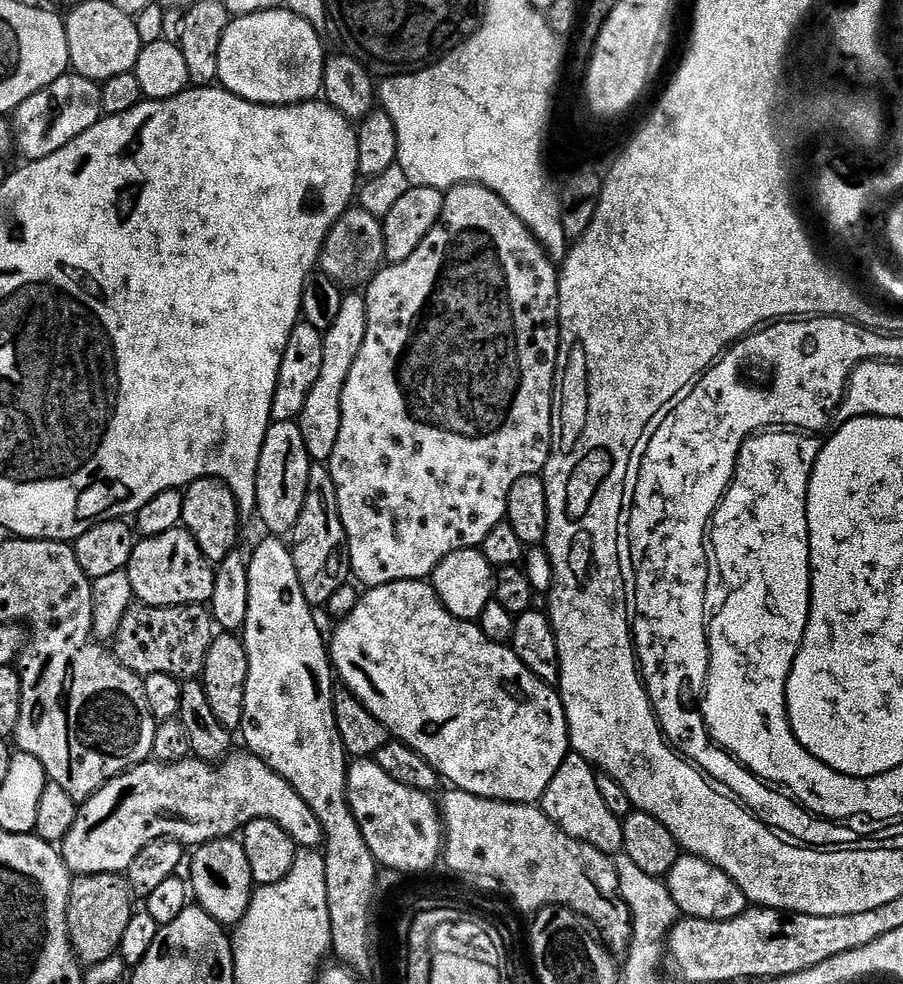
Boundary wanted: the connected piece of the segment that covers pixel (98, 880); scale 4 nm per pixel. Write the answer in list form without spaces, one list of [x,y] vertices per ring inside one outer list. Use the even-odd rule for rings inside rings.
[[[115,875],[110,876],[89,876],[80,878],[72,885],[72,902],[68,910],[68,938],[72,944],[73,953],[81,965],[100,964],[103,960],[108,960],[111,956],[117,955],[120,947],[120,939],[128,925],[129,909],[124,909],[124,904],[120,899],[126,896],[126,888],[120,884]]]

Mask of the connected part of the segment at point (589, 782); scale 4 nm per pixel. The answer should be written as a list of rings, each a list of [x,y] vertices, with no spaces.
[[[570,754],[562,762],[558,774],[550,782],[542,801],[542,811],[561,828],[571,840],[578,840],[581,844],[588,844],[591,848],[603,854],[620,854],[624,850],[624,825],[621,817],[612,813],[612,808],[608,805],[608,800],[604,797],[604,792],[600,789],[600,784],[596,781],[598,777],[597,769],[586,762],[586,758]]]

